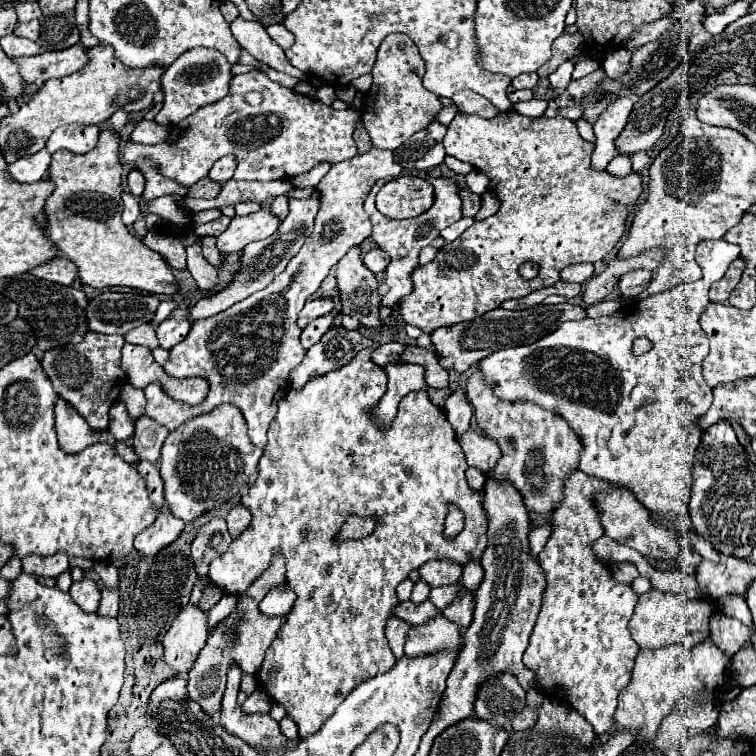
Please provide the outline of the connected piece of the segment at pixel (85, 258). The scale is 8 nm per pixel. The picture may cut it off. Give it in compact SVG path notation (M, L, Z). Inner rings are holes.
M103 130L99 134L97 146L87 154L73 154L59 150L53 154L47 178L55 184L53 194L45 202L45 236L55 244L55 248L67 256L79 270L79 280L91 288L109 288L109 286L129 286L139 288L151 294L177 292L177 282L171 268L165 264L161 254L147 248L131 230L121 222L121 162L119 162L119 136L113 130Z

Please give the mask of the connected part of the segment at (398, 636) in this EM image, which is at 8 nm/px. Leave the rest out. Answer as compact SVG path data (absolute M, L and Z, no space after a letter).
M391 616L385 626L385 636L389 640L389 648L395 654L395 658L403 658L403 644L405 644L405 636L407 636L409 628L411 628L411 624L399 620L397 616Z

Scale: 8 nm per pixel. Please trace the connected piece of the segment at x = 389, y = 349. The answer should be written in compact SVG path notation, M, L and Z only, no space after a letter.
M381 344L377 348L377 352L373 352L373 362L381 364L381 366L397 364L397 362L401 362L403 352L405 352L403 344Z

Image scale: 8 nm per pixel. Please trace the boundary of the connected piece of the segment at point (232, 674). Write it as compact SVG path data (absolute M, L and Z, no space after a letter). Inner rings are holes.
M231 664L227 670L227 688L221 702L221 718L219 724L233 736L251 744L251 748L267 752L273 748L283 748L287 738L281 734L279 724L269 716L269 713L257 713L247 716L241 712L237 704L237 692L241 682L241 668Z

